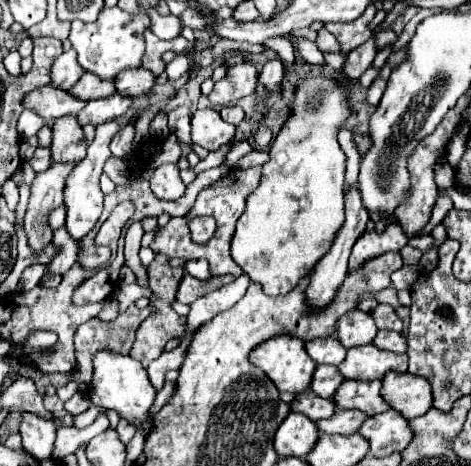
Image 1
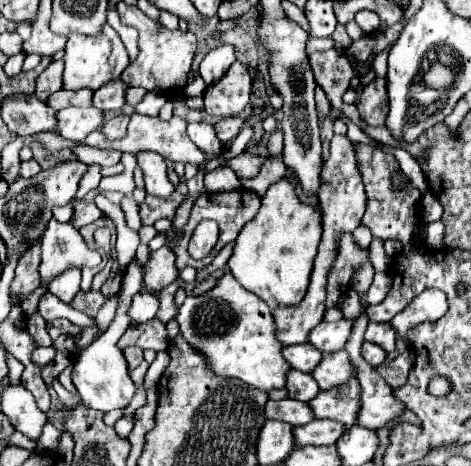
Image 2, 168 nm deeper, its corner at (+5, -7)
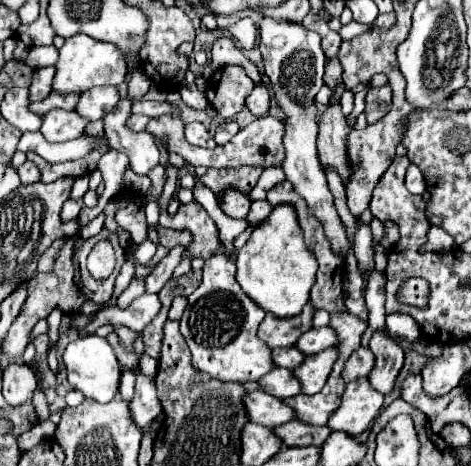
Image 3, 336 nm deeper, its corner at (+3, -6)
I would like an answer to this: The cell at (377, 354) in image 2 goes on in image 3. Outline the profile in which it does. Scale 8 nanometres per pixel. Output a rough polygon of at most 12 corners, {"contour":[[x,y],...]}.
{"contour":[[358,347],[344,367],[344,381],[372,371],[370,347]]}

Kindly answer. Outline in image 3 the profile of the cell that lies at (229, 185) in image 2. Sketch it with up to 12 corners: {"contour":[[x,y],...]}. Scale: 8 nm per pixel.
{"contour":[[228,187],[218,205],[230,217],[246,217],[250,199]]}

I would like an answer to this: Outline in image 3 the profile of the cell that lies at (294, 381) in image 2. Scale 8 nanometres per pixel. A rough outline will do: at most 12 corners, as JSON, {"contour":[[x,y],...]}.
{"contour":[[274,367],[258,383],[278,399],[300,395],[292,371]]}

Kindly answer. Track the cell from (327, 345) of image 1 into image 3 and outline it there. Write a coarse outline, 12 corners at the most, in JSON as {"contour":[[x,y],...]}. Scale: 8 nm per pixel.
{"contour":[[298,347],[272,349],[276,365],[294,369],[304,361]]}

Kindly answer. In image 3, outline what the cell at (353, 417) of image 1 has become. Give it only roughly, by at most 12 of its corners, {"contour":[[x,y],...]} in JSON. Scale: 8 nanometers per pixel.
{"contour":[[298,419],[276,427],[288,447],[320,447],[332,431]]}

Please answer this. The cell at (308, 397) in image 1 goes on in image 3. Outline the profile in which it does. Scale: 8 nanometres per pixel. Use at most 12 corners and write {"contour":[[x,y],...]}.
{"contour":[[264,391],[248,393],[250,421],[278,427],[296,419],[282,399]]}

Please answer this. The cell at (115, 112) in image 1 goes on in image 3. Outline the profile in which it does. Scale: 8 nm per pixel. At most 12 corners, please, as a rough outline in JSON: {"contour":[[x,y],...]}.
{"contour":[[52,109],[42,135],[52,143],[76,139],[88,119],[76,111]]}

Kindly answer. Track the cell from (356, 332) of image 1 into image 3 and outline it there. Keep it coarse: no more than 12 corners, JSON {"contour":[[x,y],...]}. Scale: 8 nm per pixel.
{"contour":[[312,327],[296,347],[306,355],[336,345],[332,327]]}

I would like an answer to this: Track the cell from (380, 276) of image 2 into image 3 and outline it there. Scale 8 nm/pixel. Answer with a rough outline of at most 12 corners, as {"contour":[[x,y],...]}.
{"contour":[[336,347],[308,355],[294,375],[302,393],[322,391],[336,359]]}

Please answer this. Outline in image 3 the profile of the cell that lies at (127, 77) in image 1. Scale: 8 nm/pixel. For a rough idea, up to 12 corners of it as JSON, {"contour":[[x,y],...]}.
{"contour":[[116,87],[84,91],[76,111],[102,119],[120,101]]}

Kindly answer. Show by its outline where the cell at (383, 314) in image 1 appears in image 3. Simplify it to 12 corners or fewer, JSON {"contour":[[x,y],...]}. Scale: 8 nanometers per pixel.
{"contour":[[384,331],[372,335],[376,365],[368,379],[376,391],[392,391],[404,351]]}

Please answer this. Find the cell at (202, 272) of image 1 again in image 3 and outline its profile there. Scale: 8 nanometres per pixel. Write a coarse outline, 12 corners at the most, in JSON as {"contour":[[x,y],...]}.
{"contour":[[267,200],[252,201],[249,226],[262,222],[273,207]]}

